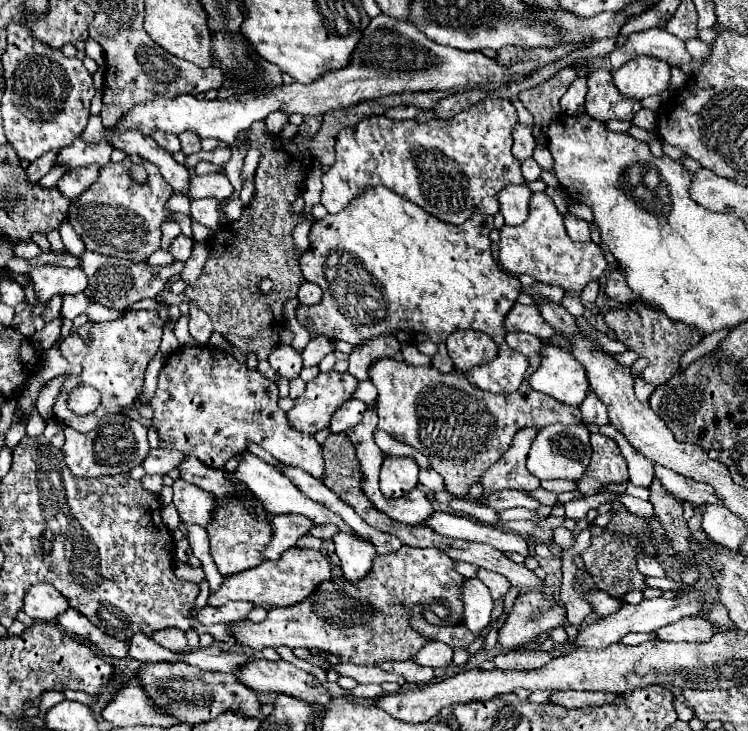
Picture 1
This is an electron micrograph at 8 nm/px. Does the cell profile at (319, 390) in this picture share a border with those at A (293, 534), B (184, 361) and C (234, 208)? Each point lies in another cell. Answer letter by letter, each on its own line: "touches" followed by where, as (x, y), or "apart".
A: apart
B: touches (295, 428)
C: apart

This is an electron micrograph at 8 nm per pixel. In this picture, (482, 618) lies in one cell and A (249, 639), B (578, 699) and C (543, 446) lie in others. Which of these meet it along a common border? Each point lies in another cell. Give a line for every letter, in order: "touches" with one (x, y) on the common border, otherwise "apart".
A: touches (463, 600)
B: apart
C: apart

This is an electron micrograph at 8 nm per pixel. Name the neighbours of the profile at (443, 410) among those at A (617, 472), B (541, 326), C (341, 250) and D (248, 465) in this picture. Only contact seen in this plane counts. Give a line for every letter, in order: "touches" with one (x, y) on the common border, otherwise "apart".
A: touches (618, 448)
B: touches (527, 333)
C: touches (522, 379)
D: apart

